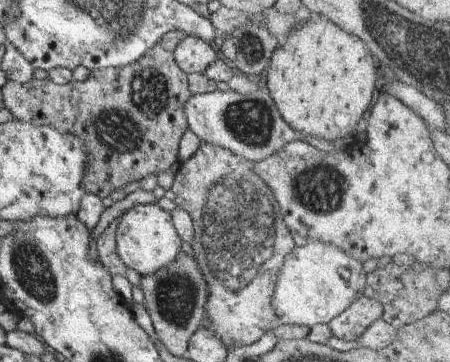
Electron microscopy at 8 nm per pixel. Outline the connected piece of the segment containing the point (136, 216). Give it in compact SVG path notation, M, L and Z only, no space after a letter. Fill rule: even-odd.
M155 203L135 205L125 211L116 230L116 251L127 267L141 275L154 273L171 264L181 250L182 237L172 221L172 214Z

